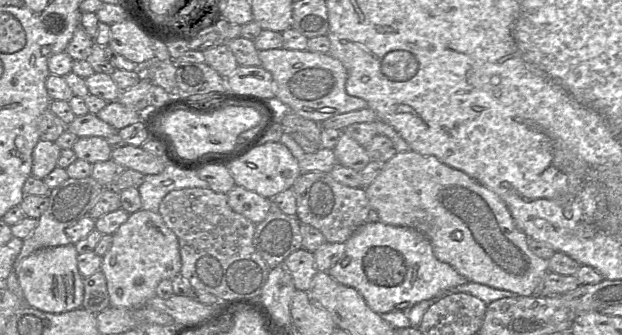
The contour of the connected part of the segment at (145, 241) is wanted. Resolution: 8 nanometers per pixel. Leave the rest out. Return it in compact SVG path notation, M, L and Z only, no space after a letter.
M140 209L112 235L112 245L102 258L100 271L106 278L111 307L138 309L156 296L156 287L163 279L171 279L181 270L179 243L175 233L156 211Z

